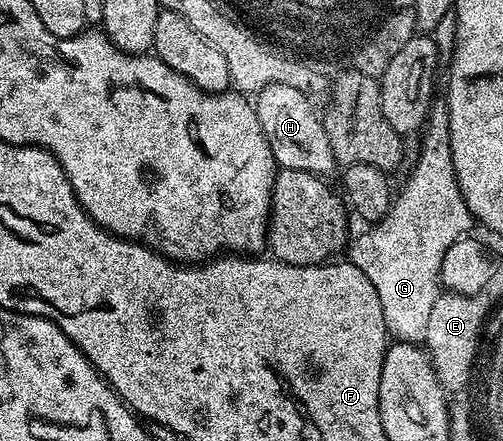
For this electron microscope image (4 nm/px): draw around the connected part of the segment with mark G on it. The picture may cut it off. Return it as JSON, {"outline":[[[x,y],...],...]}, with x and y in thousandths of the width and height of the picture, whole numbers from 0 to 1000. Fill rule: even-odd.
{"outline":[[[883,229],[861,231],[853,254],[851,274],[839,290],[839,308],[843,317],[835,324],[835,354],[827,361],[827,381],[811,397],[811,408],[803,415],[803,426],[793,426],[791,440],[779,454],[779,469],[771,485],[755,499],[753,506],[738,508],[716,535],[702,540],[688,560],[690,594],[700,596],[712,610],[720,610],[720,619],[728,619],[728,628],[736,628],[736,646],[744,646],[744,655],[751,662],[751,683],[759,683],[759,719],[767,719],[767,746],[773,762],[781,771],[799,778],[823,778],[829,782],[843,778],[847,764],[847,735],[855,730],[855,707],[863,703],[863,683],[879,667],[879,635],[875,630],[875,612],[879,610],[879,592],[887,583],[887,565],[895,565],[895,556],[903,556],[903,546],[911,546],[917,537],[928,535],[936,515],[942,515],[942,499],[934,474],[926,465],[926,456],[915,435],[911,420],[911,401],[903,392],[903,365],[895,356],[895,274],[891,272],[891,236]]]}

